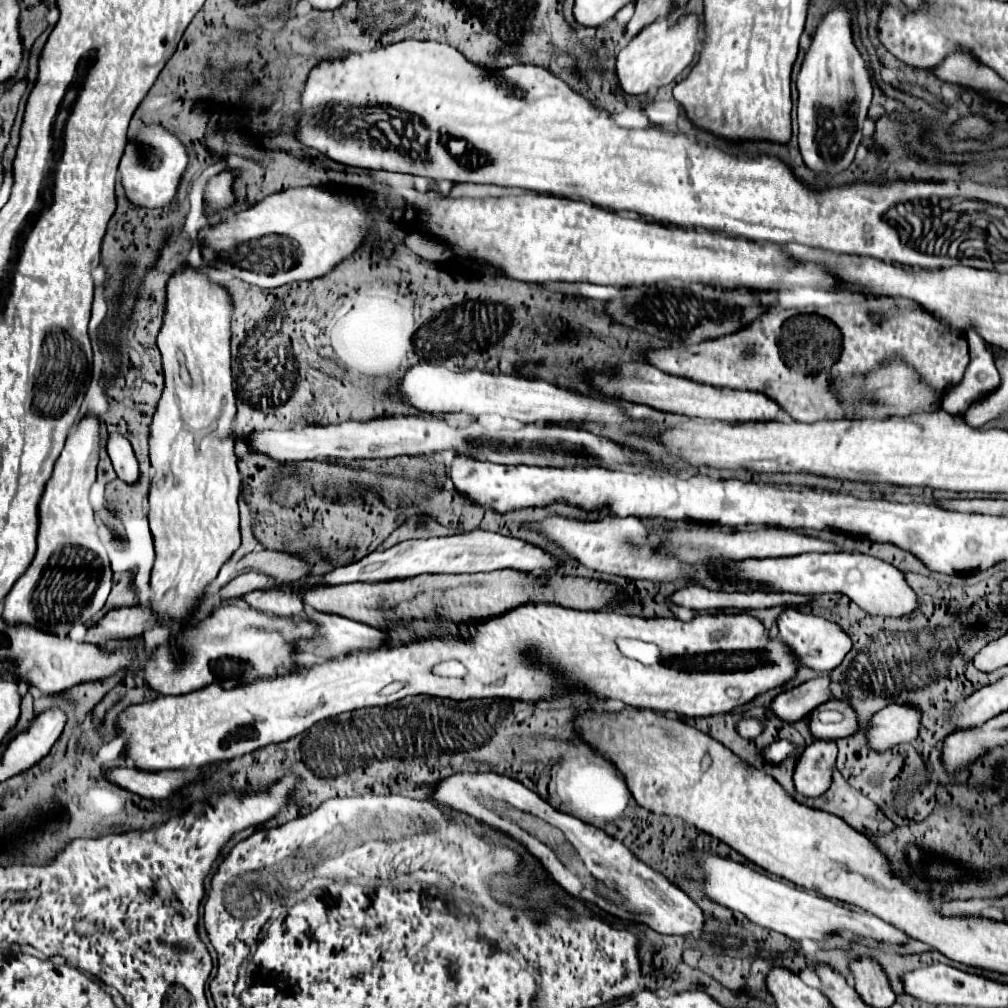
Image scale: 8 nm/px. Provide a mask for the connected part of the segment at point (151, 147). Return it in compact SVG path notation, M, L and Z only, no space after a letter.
M145 126L135 142L129 142L119 164L119 178L127 192L127 198L143 208L167 206L179 186L179 178L187 168L187 148L179 138L161 126Z

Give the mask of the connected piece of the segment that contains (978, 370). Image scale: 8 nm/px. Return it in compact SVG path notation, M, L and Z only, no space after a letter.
M969 332L967 338L971 346L971 362L967 372L957 388L951 388L941 402L941 408L949 414L965 414L973 402L985 398L1001 386L1001 376L993 364L991 346L985 344L975 332Z

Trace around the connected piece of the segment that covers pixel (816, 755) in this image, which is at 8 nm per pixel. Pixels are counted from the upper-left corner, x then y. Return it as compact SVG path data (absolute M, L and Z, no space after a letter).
M815 738L797 762L793 780L795 788L805 796L821 796L831 784L831 770L835 768L837 744L835 740Z

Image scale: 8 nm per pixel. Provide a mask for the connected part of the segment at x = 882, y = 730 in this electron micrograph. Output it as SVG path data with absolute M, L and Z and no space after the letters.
M889 704L877 712L867 732L869 746L885 752L895 744L913 742L921 728L921 710L909 704Z

